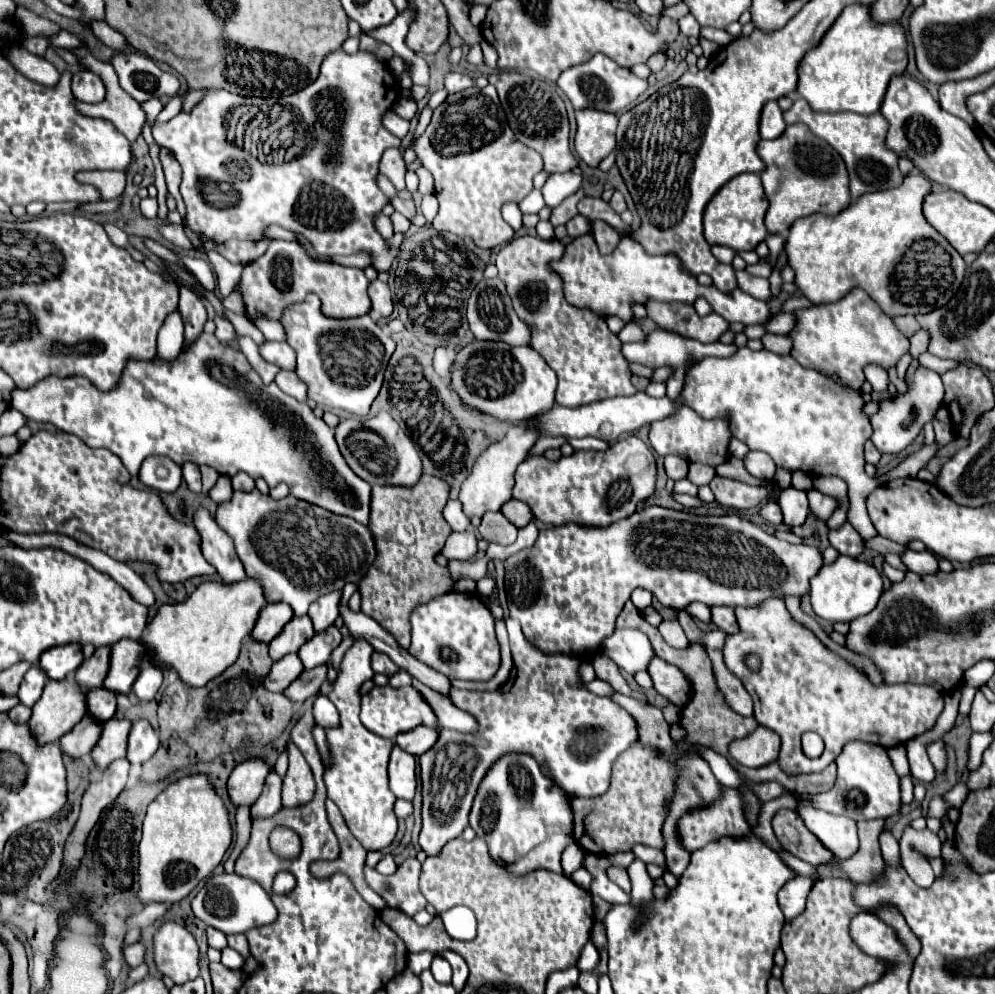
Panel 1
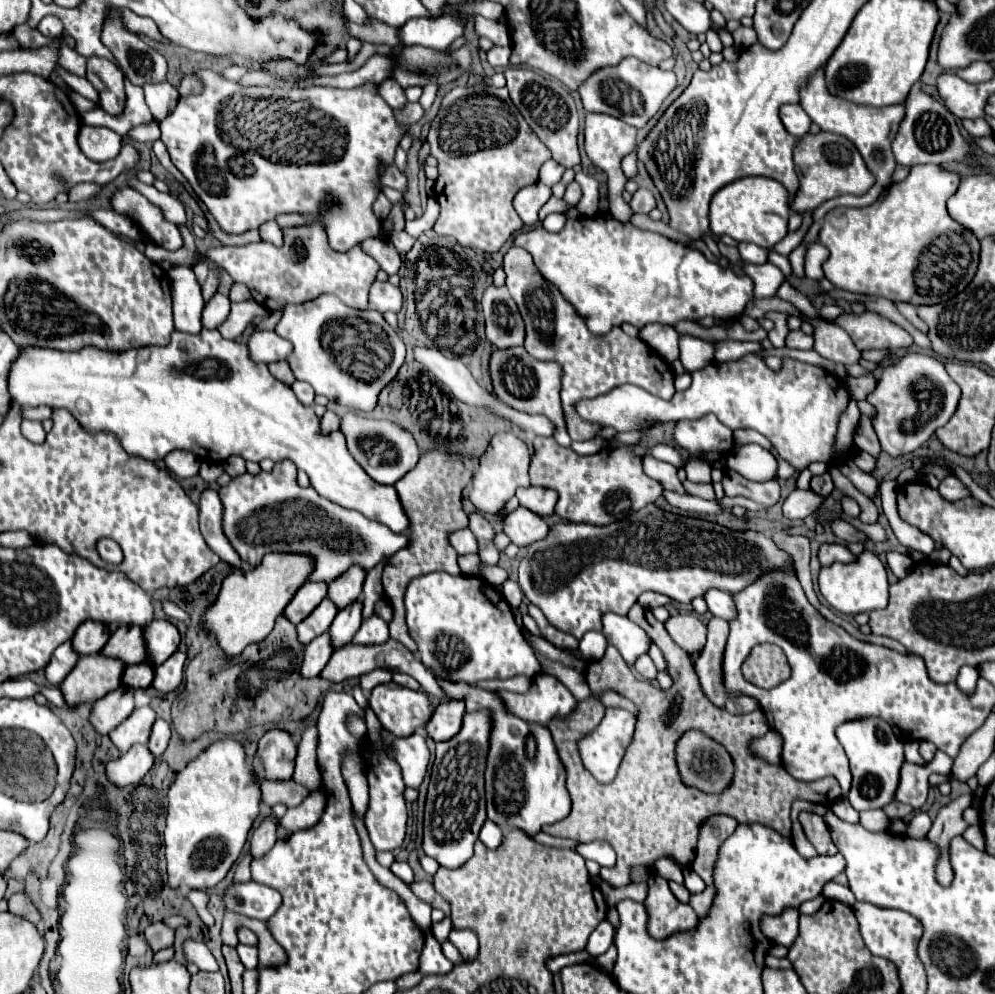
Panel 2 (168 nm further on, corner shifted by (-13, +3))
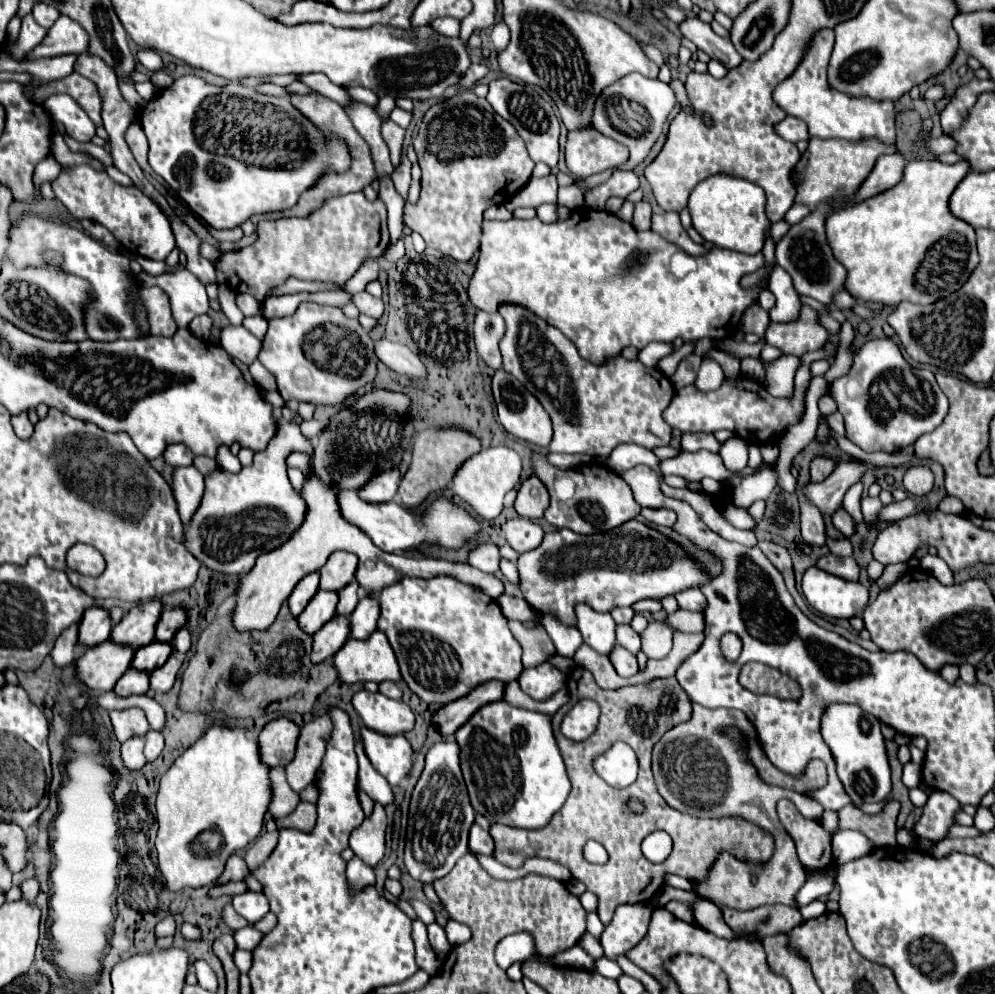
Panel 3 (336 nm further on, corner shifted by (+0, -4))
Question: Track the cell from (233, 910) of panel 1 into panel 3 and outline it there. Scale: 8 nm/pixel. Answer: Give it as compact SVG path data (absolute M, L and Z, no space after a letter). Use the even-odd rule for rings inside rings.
M248 891L248 893L236 895L232 905L248 923L256 923L268 913L268 899L264 893Z

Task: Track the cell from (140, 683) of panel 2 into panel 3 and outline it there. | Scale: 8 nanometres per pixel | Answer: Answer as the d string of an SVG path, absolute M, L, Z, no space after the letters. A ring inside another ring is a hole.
M154 641L150 645L144 645L136 651L136 657L132 661L132 667L136 669L158 669L160 665L164 665L164 661L168 661L172 653L172 645L170 643L162 643L162 641Z

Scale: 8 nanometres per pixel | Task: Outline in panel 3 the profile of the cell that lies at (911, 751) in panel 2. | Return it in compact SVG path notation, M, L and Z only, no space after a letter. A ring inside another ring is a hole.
M912 761L903 766L902 781L907 788L915 788L919 785L921 771L922 766L916 765L916 763L912 763Z

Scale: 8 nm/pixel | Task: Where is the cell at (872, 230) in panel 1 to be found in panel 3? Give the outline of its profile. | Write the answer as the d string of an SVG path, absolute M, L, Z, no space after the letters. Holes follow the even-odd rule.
M938 159L932 161L910 161L904 169L902 181L876 195L870 197L868 203L856 203L852 207L834 211L826 221L826 235L828 243L832 245L832 251L836 253L836 259L848 269L848 281L846 289L858 297L858 301L878 301L882 305L886 303L920 303L928 305L934 303L954 291L958 291L972 271L978 265L976 255L976 231L966 221L952 215L948 201L958 183L968 175L970 163L958 161L954 165L940 163Z

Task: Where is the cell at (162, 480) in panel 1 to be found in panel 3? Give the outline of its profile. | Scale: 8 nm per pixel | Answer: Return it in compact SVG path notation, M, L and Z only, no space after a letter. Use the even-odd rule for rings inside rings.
M176 443L176 445L170 445L164 451L164 459L172 467L188 467L188 465L192 465L194 455L192 455L192 451L184 443Z

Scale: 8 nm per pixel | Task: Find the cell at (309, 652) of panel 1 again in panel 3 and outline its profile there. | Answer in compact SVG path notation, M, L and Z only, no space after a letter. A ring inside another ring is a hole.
M350 581L344 589L338 591L340 593L340 601L338 601L338 613L344 613L344 615L350 615L352 609L356 607L358 599L360 599L360 585L358 581Z

